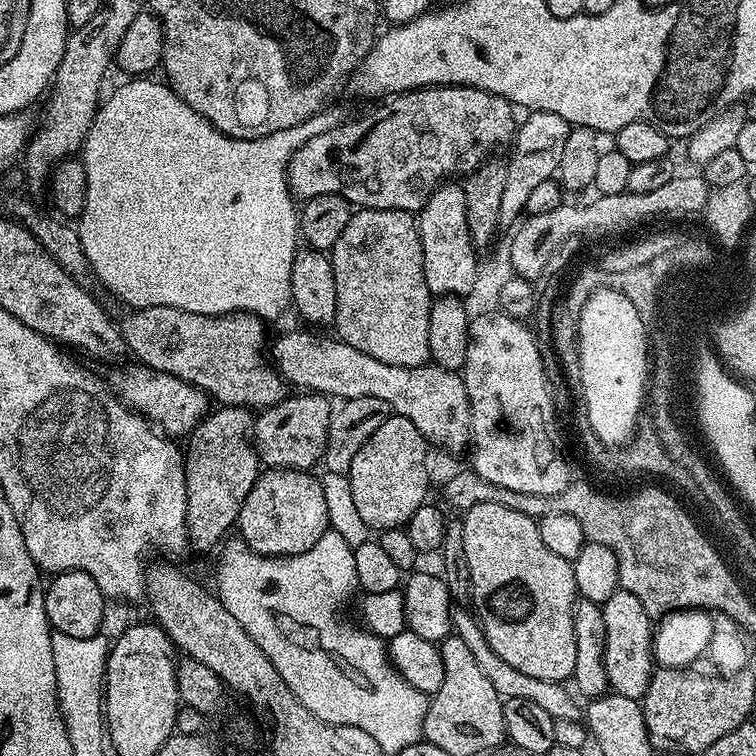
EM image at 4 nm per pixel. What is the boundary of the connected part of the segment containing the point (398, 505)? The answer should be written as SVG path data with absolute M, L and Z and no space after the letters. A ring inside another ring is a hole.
M389 414L386 422L366 438L366 446L354 454L346 475L354 494L354 506L369 530L404 528L410 514L429 499L428 452L430 445L418 426L410 418L395 414Z

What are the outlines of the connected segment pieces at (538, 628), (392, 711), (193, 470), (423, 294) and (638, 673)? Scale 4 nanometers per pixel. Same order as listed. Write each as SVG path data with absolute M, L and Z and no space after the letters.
M486 502L467 509L462 519L462 542L466 546L466 566L470 566L472 583L470 608L484 631L490 650L514 670L530 674L530 678L567 681L574 670L576 643L572 611L578 599L572 561L552 553L542 542L542 534L538 534L537 521L526 514L518 514L518 510Z
M329 530L302 554L263 556L250 550L244 540L232 539L223 545L225 548L220 556L220 570L216 574L215 595L219 596L220 604L234 614L242 630L258 642L262 654L274 662L274 670L282 674L282 682L290 686L296 700L322 722L358 726L358 730L366 730L366 734L370 734L370 738L374 738L386 754L398 754L406 750L406 746L421 743L429 697L414 690L414 686L397 674L388 659L385 641L367 628L355 628L340 617L340 607L358 592L352 544L346 542L342 534Z
M220 406L209 411L187 437L188 448L186 444L184 452L186 522L188 542L193 549L208 552L229 535L231 528L233 531L240 519L242 502L261 474L260 458L250 439L253 419L253 413L247 408Z
M361 208L353 211L346 230L334 242L330 250L334 286L338 286L336 303L336 323L334 332L344 343L386 362L390 366L410 366L421 368L429 363L428 347L430 346L430 306L434 299L426 286L420 225L417 217L410 212Z
M617 588L602 605L606 618L606 644L604 661L609 689L622 698L634 698L643 701L650 686L654 671L653 637L654 620L646 614L646 606L634 598L625 588Z

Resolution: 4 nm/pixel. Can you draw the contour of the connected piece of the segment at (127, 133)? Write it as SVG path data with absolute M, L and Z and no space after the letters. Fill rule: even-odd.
M132 78L132 79L129 79L129 80L128 80L128 81L127 81L127 82L128 82L128 83L129 83L129 84L124 84L124 85L122 85L122 86L121 86L121 88L116 88L116 89L114 89L114 90L113 90L113 92L112 92L112 93L110 93L110 94L109 94L109 96L108 96L108 93L107 93L107 96L106 96L106 99L105 99L105 100L104 100L104 101L103 101L103 103L101 103L101 105L100 105L100 107L99 107L99 108L97 108L97 109L96 109L96 117L95 117L95 118L94 118L94 122L93 122L93 123L92 123L92 125L91 125L91 126L90 126L90 130L89 130L89 131L88 131L88 133L87 133L87 134L86 134L86 138L85 138L85 139L84 139L84 146L83 146L83 149L82 149L82 161L83 161L83 163L84 163L84 168L85 168L85 172L86 172L86 190L85 190L85 206L84 206L84 208L83 208L83 210L82 210L82 211L81 211L81 212L80 212L80 215L79 215L79 217L78 217L78 231L79 231L79 234L80 234L80 245L81 245L81 246L82 246L82 250L83 250L83 251L84 251L84 256L85 256L85 257L86 257L86 258L87 258L87 260L88 260L88 267L89 267L89 269L90 269L90 272L91 272L91 275L92 275L92 276L93 276L93 277L95 277L95 276L97 276L97 278L98 278L98 279L100 279L100 280L101 280L101 282L102 282L102 283L104 283L104 284L105 284L105 286L106 286L106 287L108 287L108 288L109 288L109 290L110 290L110 291L112 291L112 292L113 292L113 294L114 294L114 295L116 295L116 296L117 296L117 298L118 298L118 299L120 299L120 300L121 300L121 302L122 302L122 303L124 303L124 304L129 304L129 305L128 305L128 306L127 306L127 307L128 307L128 308L129 308L129 309L132 309L132 310L135 310L135 309L137 309L137 308L149 308L149 307L150 307L150 306L174 306L174 307L175 307L175 308L180 308L180 309L181 309L181 310L182 310L182 311L183 311L183 312L193 312L193 313L194 313L194 314L206 314L206 315L207 315L207 316L225 316L225 315L226 315L226 314L230 314L230 313L231 313L231 312L251 312L251 313L252 313L252 315L254 315L254 316L258 316L258 317L260 317L260 319L261 319L261 320L263 320L263 321L265 321L265 322L271 322L271 320L276 320L276 319L278 319L278 318L279 318L279 316L280 316L280 315L282 315L282 314L283 314L283 312L284 312L284 311L286 311L286 310L287 310L287 308L288 308L288 311L289 311L289 308L290 308L290 305L291 305L291 304L292 304L292 287L291 287L291 286L290 286L290 274L291 274L291 273L292 273L292 267L293 267L293 266L294 266L294 258L295 258L295 257L296 257L296 253L297 253L297 251L298 251L298 233L299 233L299 231L300 231L300 217L299 217L299 215L298 215L298 204L297 204L297 201L296 201L296 200L295 200L295 199L294 199L294 197L293 197L293 195L292 195L292 193L291 193L291 192L289 192L289 191L288 191L288 163L289 163L289 162L290 162L290 158L291 158L291 157L292 157L292 156L293 156L293 155L294 155L294 153L296 153L296 151L298 151L298 149L299 149L299 148L301 148L301 146L302 146L302 145L304 145L304 144L305 144L305 143L306 143L306 142L310 142L310 138L314 138L314 137L315 137L315 136L317 136L317 135L318 135L318 134L326 134L326 132L327 132L327 131L328 131L328 130L330 130L330 129L331 129L331 128L335 128L335 127L336 127L336 125L337 125L337 123L338 123L338 120L337 120L337 117L336 117L336 118L334 118L334 117L332 117L332 116L331 116L331 114L330 114L330 113L328 113L328 112L324 112L324 111L328 111L328 110L320 110L320 111L317 111L317 112L320 112L320 113L318 113L318 114L317 114L317 116L312 116L312 117L310 117L310 118L309 118L309 120L304 120L304 121L302 121L302 122L301 122L301 124L288 124L288 123L285 123L285 124L284 124L284 125L283 125L283 126L280 126L280 127L284 127L284 126L285 126L285 128L280 128L280 129L278 129L278 130L277 130L277 132L272 132L272 131L269 131L269 132L268 132L268 133L267 133L267 134L260 134L260 135L257 135L257 136L260 136L260 137L258 137L258 138L257 138L257 140L240 140L240 139L244 139L244 138L237 138L237 137L236 137L236 136L235 136L235 135L232 135L232 134L229 134L229 133L227 133L227 132L222 132L222 131L220 131L220 129L219 129L219 128L215 128L215 127L214 127L214 126L213 126L213 124L211 124L211 123L210 123L210 122L209 122L209 120L207 120L207 119L206 119L206 118L202 118L202 114L198 114L198 113L197 113L197 112L195 112L195 111L194 111L194 109L193 109L193 108L191 108L191 107L190 107L190 106L186 106L186 102L182 102L182 98L178 98L178 94L177 94L177 93L176 93L176 92L175 92L175 91L174 91L174 90L173 90L173 89L172 89L172 88L169 88L169 87L168 87L168 85L167 85L167 83L164 83L164 82L161 82L161 81L160 81L160 84L159 84L159 82L158 82L158 81L156 81L156 80L152 80L152 79L156 79L156 78Z

